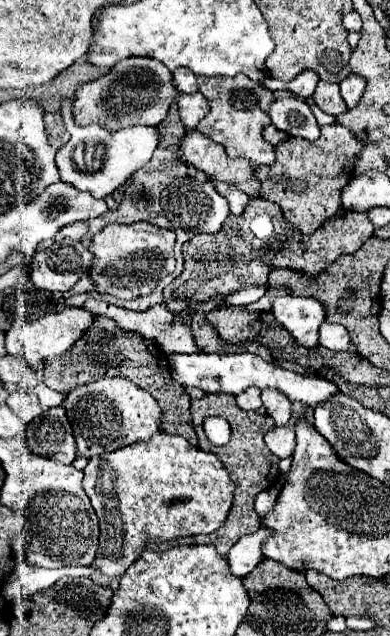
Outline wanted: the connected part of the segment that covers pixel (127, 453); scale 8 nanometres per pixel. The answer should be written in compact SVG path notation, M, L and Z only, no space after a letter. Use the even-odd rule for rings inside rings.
M158 433L150 441L90 457L82 485L100 519L100 545L92 565L108 577L122 577L122 573L138 561L148 539L170 541L180 535L200 535L220 529L234 501L234 481L230 481L222 461L214 453L192 447L184 437L168 433Z

